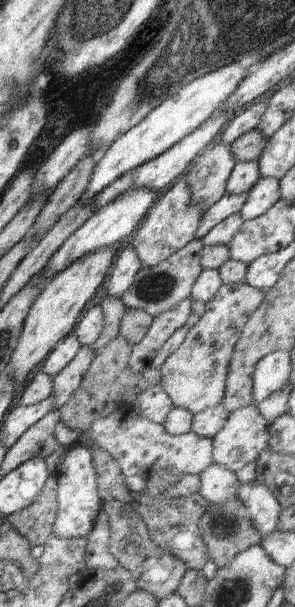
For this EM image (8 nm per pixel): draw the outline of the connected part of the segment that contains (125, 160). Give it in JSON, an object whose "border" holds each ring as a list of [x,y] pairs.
{"border":[[[229,64],[225,68],[219,68],[215,72],[209,72],[209,74],[185,84],[175,96],[171,96],[163,104],[159,104],[154,110],[151,110],[145,120],[139,122],[135,128],[131,128],[121,138],[117,138],[109,146],[105,156],[97,162],[93,168],[89,186],[81,196],[81,204],[87,204],[87,200],[100,194],[117,178],[121,178],[123,174],[127,174],[133,168],[139,168],[141,164],[145,164],[149,160],[155,160],[157,156],[161,156],[171,146],[197,130],[221,108],[221,104],[233,94],[233,90],[241,84],[243,78],[248,74],[249,72],[245,72],[245,68],[241,64]]]}

